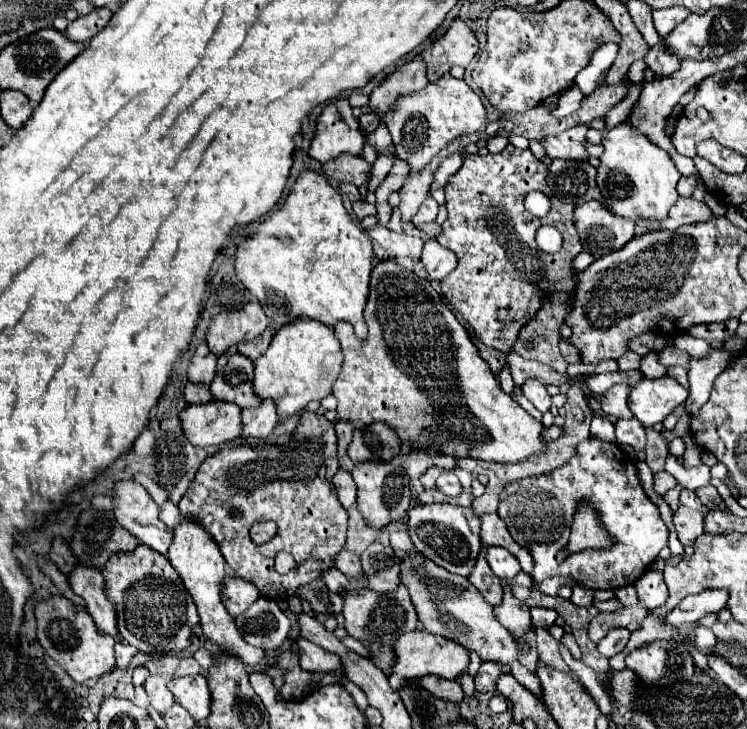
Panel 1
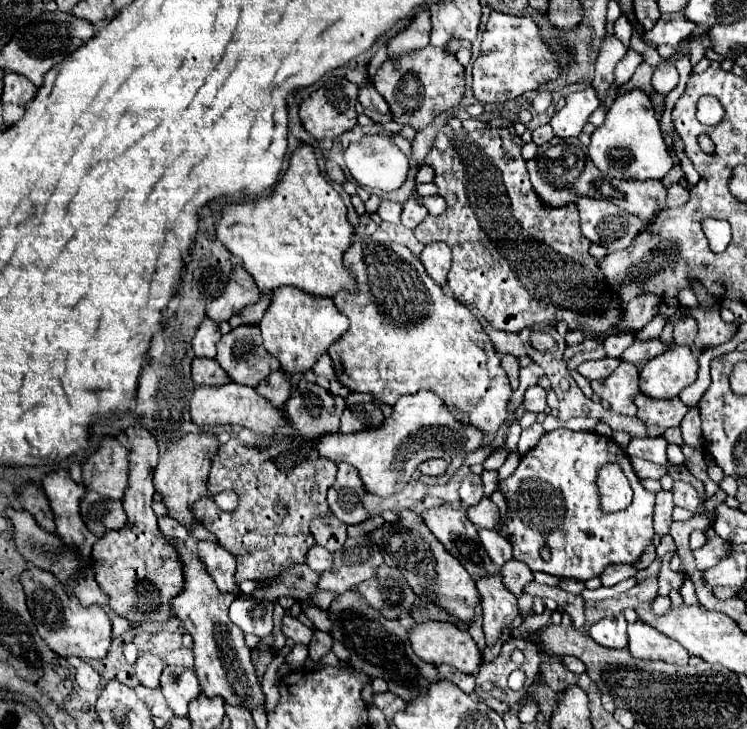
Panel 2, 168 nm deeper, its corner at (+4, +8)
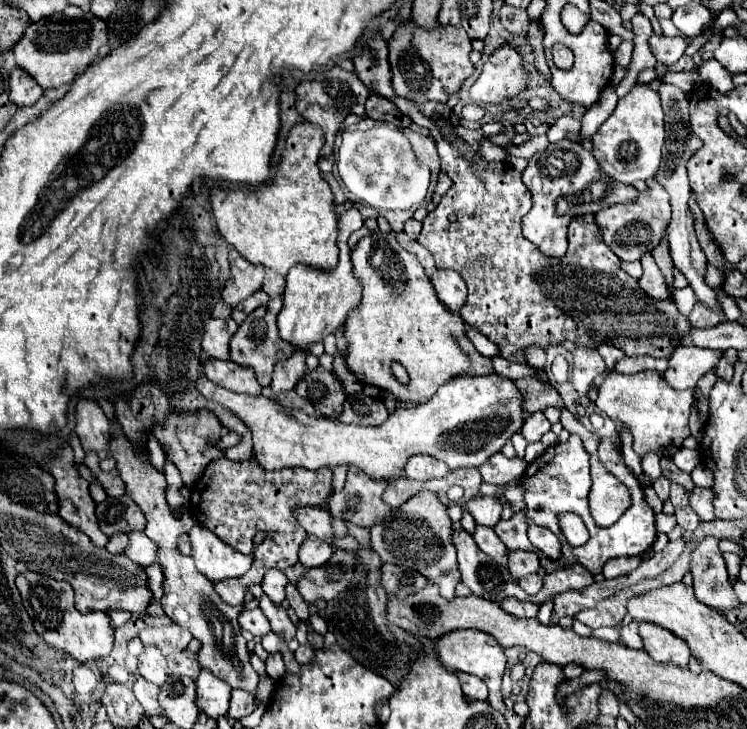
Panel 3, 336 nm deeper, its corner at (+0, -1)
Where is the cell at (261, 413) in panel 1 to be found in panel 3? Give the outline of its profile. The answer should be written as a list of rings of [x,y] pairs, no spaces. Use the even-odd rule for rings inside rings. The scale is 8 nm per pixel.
[[[294,352],[290,358],[276,362],[274,372],[272,372],[272,384],[270,390],[274,392],[282,392],[282,390],[292,390],[298,382],[298,378],[302,378],[302,374],[306,372],[306,354]]]

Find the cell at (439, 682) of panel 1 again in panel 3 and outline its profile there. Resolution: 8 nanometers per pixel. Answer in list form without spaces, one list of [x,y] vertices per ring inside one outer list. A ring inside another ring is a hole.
[[[458,674],[458,678],[460,678],[462,690],[468,698],[472,698],[472,700],[486,700],[488,698],[486,684],[480,678],[474,678],[470,674]]]

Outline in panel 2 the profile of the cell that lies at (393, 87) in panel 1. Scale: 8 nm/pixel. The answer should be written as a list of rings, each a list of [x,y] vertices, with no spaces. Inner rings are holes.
[[[420,11],[404,31],[388,39],[388,59],[398,59],[404,53],[424,49],[428,45],[428,33],[430,33],[430,13]]]

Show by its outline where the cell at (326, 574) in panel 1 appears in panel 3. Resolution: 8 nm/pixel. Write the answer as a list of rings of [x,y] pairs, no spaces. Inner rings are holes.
[[[312,536],[306,538],[306,542],[302,542],[302,548],[298,550],[298,560],[308,568],[322,566],[324,562],[328,562],[330,556],[332,556],[332,546]]]

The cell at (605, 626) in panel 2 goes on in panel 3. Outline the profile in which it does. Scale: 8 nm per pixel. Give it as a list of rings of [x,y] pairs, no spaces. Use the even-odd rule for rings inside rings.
[[[630,622],[628,626],[622,626],[622,628],[618,628],[620,630],[620,640],[626,644],[626,646],[630,646],[630,648],[642,648],[642,638],[640,638],[640,634],[638,634],[638,626],[640,626],[640,622]]]

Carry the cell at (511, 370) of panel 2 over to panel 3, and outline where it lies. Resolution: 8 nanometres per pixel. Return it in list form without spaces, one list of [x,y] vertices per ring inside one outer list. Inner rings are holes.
[[[522,378],[522,380],[516,380],[516,384],[526,396],[526,410],[530,410],[530,414],[542,412],[548,406],[564,406],[560,394],[536,378]]]

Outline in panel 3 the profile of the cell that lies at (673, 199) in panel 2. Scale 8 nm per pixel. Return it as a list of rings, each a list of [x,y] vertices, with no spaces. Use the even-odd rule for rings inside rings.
[[[666,230],[664,234],[664,238],[662,242],[652,252],[652,256],[660,268],[662,274],[666,278],[666,282],[670,288],[672,288],[672,292],[674,292],[673,286],[673,270],[672,270],[672,260],[669,254],[669,242],[668,242],[668,232]]]

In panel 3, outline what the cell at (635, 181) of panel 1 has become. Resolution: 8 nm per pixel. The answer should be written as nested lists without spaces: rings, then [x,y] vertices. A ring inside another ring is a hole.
[[[636,84],[624,98],[618,100],[612,116],[592,136],[592,154],[602,170],[616,182],[632,184],[636,180],[654,178],[660,166],[660,150],[664,144],[664,112],[660,94],[646,84]]]

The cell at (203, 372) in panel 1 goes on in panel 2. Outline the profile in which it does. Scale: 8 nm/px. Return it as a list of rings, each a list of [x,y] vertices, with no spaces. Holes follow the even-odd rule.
[[[204,319],[192,339],[192,351],[196,357],[216,357],[216,343],[220,341],[218,325],[210,319]]]

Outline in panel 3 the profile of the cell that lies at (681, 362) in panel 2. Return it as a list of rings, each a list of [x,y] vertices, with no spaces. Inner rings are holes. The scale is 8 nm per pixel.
[[[680,346],[670,358],[670,368],[664,372],[664,378],[676,390],[692,390],[706,372],[716,368],[718,358],[722,358],[722,350]]]

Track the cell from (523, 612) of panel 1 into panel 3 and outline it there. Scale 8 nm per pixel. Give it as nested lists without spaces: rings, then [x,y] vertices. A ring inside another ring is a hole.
[[[508,550],[508,570],[512,574],[512,578],[524,578],[530,576],[534,572],[538,572],[540,562],[538,562],[538,554],[536,552],[528,552],[528,550]]]

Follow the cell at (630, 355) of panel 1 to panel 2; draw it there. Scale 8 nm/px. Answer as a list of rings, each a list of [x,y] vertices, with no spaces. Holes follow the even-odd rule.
[[[618,333],[618,335],[610,335],[604,339],[604,349],[608,357],[620,357],[622,351],[628,349],[632,343],[634,343],[632,333]]]

